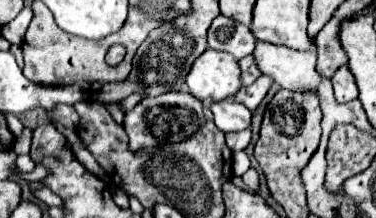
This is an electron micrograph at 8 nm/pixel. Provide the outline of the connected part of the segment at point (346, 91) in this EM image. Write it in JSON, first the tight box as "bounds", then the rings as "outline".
{"bounds":[331,66,357,102],"outline":[[[347,66],[337,68],[337,72],[331,78],[331,84],[333,84],[333,90],[335,90],[335,98],[339,102],[349,102],[349,100],[357,98],[357,86],[355,86],[353,74],[349,72]]]}

